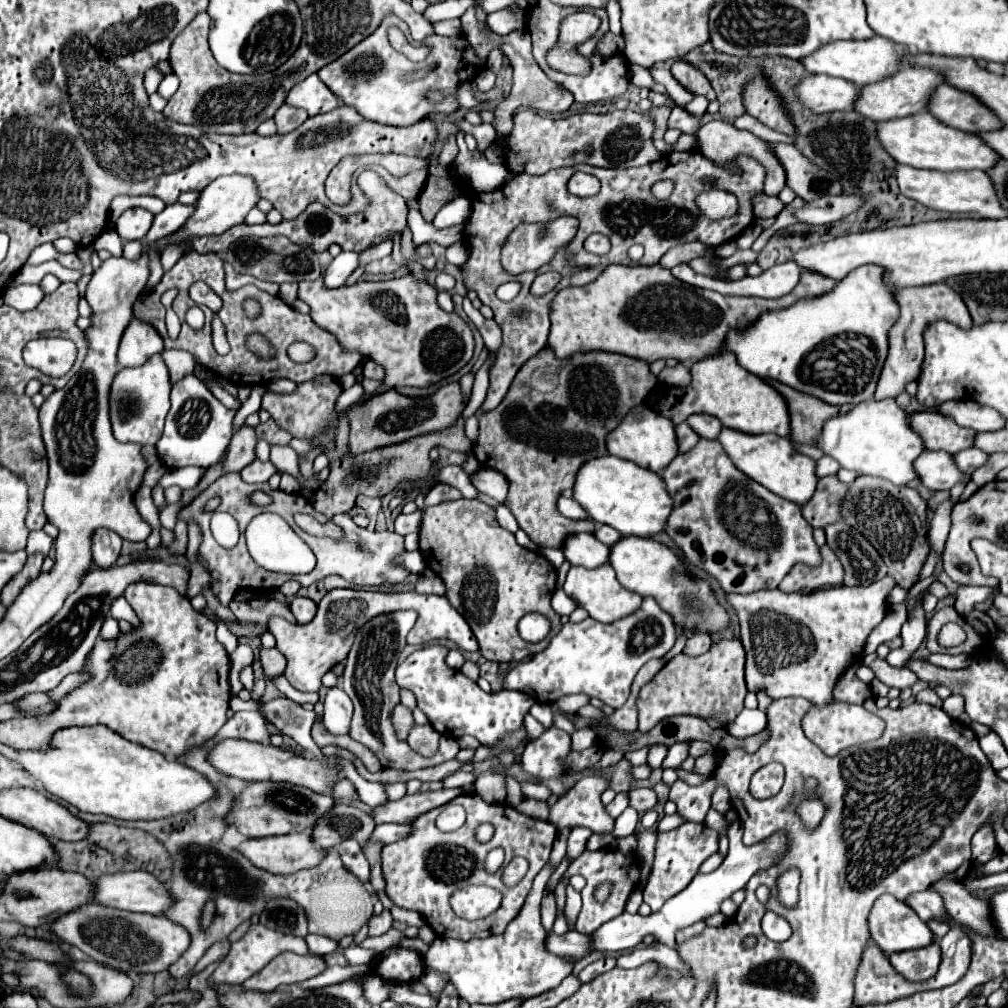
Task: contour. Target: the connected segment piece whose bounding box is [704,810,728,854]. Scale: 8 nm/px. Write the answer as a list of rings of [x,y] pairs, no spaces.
[[[709,810],[704,824],[710,824],[712,830],[720,834],[718,846],[720,846],[720,852],[726,854],[728,852],[728,822],[726,822],[726,818],[722,814],[718,814],[716,810]]]

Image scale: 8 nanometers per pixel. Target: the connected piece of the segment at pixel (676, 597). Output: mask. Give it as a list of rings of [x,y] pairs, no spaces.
[[[626,536],[610,548],[610,566],[616,570],[616,578],[622,586],[640,596],[654,598],[658,606],[672,616],[676,628],[680,628],[686,636],[696,634],[696,630],[706,630],[706,634],[728,630],[730,614],[718,602],[710,582],[692,578],[684,570],[682,558],[678,558],[672,548],[652,538]]]

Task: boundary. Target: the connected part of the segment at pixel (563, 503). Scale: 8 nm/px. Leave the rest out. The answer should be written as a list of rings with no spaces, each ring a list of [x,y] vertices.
[[[564,496],[558,498],[558,510],[560,510],[560,514],[564,514],[566,518],[574,518],[574,520],[584,520],[584,518],[588,518],[586,510],[582,510],[582,506],[578,506],[578,502],[574,502],[574,500],[570,500],[570,498],[564,498]]]

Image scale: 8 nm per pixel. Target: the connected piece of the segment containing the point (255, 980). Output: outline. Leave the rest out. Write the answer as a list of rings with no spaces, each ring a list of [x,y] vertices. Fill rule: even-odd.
[[[282,952],[274,958],[262,972],[248,978],[242,986],[244,990],[270,992],[282,984],[294,984],[320,974],[326,968],[324,960],[318,956],[298,956],[294,952]]]

